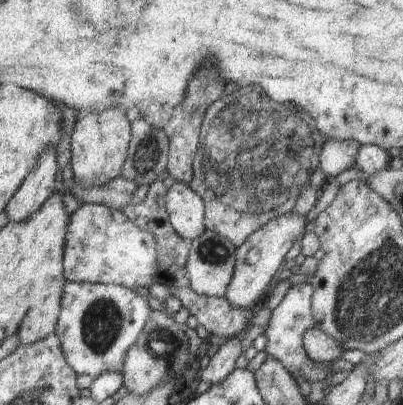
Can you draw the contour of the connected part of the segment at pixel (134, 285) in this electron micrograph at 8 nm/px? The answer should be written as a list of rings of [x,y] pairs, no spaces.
[[[81,203],[68,219],[63,248],[63,275],[69,282],[89,282],[92,284],[115,284],[130,290],[143,292],[145,286],[157,282],[156,243],[154,237],[139,229],[121,213],[106,205]]]

